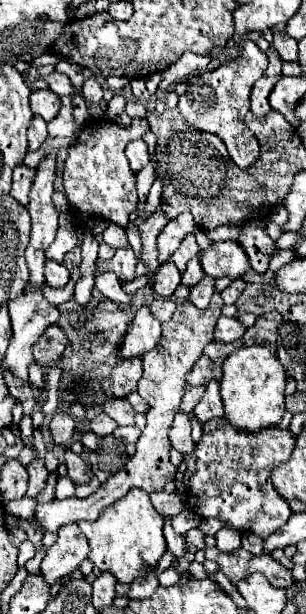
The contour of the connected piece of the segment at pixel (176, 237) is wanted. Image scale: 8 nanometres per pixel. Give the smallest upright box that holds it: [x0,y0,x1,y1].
[157,212,199,262]

